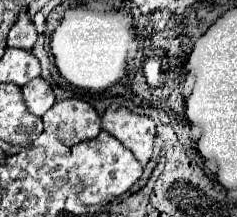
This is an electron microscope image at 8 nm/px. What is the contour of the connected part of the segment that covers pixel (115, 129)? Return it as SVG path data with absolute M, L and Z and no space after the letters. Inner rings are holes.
M109 105L103 113L103 129L119 139L141 165L147 165L153 151L155 121L145 115L137 115L121 105Z

